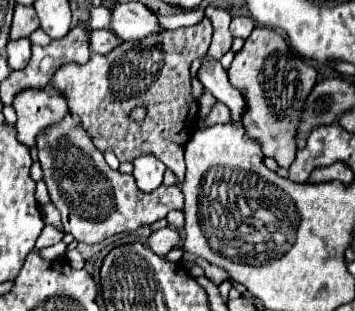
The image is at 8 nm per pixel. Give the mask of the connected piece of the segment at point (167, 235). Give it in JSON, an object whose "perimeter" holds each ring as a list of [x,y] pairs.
{"perimeter":[[[165,227],[165,229],[159,229],[159,231],[153,231],[147,239],[147,247],[151,251],[155,251],[157,255],[167,255],[177,243],[179,243],[181,235],[177,229],[173,227]]]}

